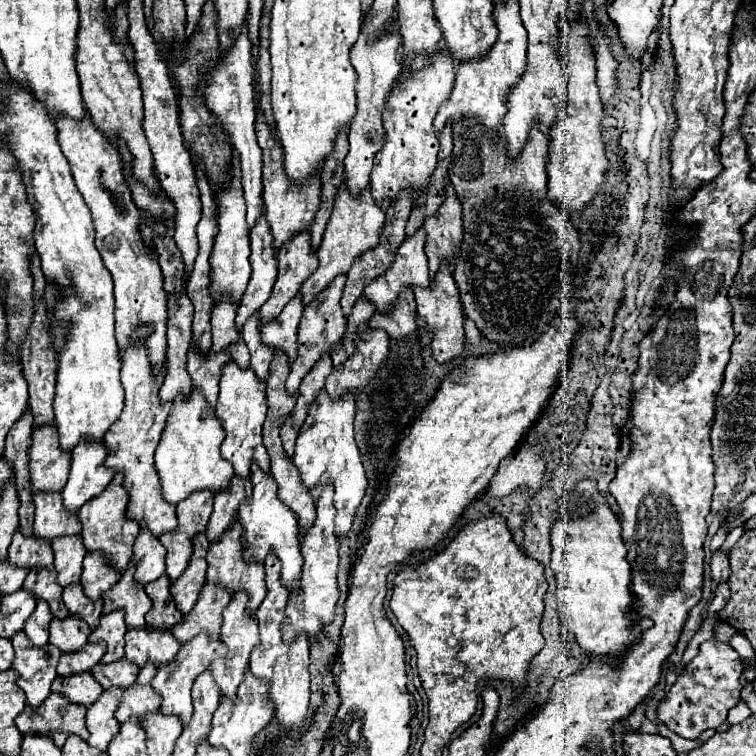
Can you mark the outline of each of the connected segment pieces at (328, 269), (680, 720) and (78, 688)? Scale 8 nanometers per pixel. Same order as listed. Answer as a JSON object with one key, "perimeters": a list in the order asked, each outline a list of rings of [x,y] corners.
{"perimeters":[[[[341,183],[337,195],[335,195],[335,205],[333,205],[333,213],[331,213],[331,219],[325,227],[325,235],[323,235],[323,241],[317,249],[317,257],[319,257],[319,267],[313,275],[309,275],[309,279],[305,279],[305,283],[301,285],[301,297],[303,297],[303,303],[309,305],[339,273],[347,273],[353,265],[353,261],[373,249],[379,241],[379,235],[381,235],[381,227],[385,223],[385,203],[377,205],[373,203],[369,191],[365,191],[365,195],[361,195],[361,199],[353,199],[349,195],[349,191],[345,191],[345,183]]],[[[717,639],[703,641],[699,653],[691,663],[687,663],[667,697],[659,703],[659,721],[685,739],[699,739],[705,729],[717,729],[721,723],[725,723],[729,709],[741,701],[739,691],[743,685],[739,683],[739,677],[743,673],[743,665],[739,659],[741,657],[729,643]]],[[[87,671],[85,675],[71,675],[69,679],[57,677],[51,685],[51,691],[63,693],[65,697],[69,697],[71,703],[79,703],[79,705],[89,707],[99,699],[99,695],[103,693],[103,687]]]]}

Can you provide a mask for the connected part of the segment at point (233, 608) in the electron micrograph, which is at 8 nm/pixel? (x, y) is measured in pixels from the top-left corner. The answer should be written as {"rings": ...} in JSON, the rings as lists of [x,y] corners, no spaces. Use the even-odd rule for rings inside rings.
{"rings":[[[237,591],[237,595],[233,595],[231,603],[225,607],[225,611],[223,611],[223,625],[221,625],[221,641],[227,647],[227,655],[213,659],[213,677],[215,677],[217,685],[221,687],[221,693],[229,695],[229,697],[235,695],[239,683],[243,681],[245,667],[249,665],[249,655],[251,655],[253,647],[259,643],[257,617],[253,615],[253,619],[249,619],[249,615],[245,615],[247,603],[249,603],[249,599],[245,599],[245,595],[241,595],[241,591]]]}

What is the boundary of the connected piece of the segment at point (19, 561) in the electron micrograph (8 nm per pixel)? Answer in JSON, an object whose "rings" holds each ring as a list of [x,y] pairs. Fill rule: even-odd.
{"rings":[[[21,531],[13,535],[13,543],[9,545],[9,563],[15,563],[19,567],[35,567],[43,565],[47,569],[53,569],[53,551],[51,543],[41,543],[37,537],[25,537]]]}

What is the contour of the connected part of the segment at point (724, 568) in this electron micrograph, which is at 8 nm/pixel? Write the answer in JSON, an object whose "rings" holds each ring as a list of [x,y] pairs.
{"rings":[[[717,551],[715,555],[713,555],[713,559],[711,559],[711,579],[713,579],[713,583],[725,583],[727,581],[727,577],[729,577],[729,557],[725,555],[725,553],[721,553],[721,551]]]}

